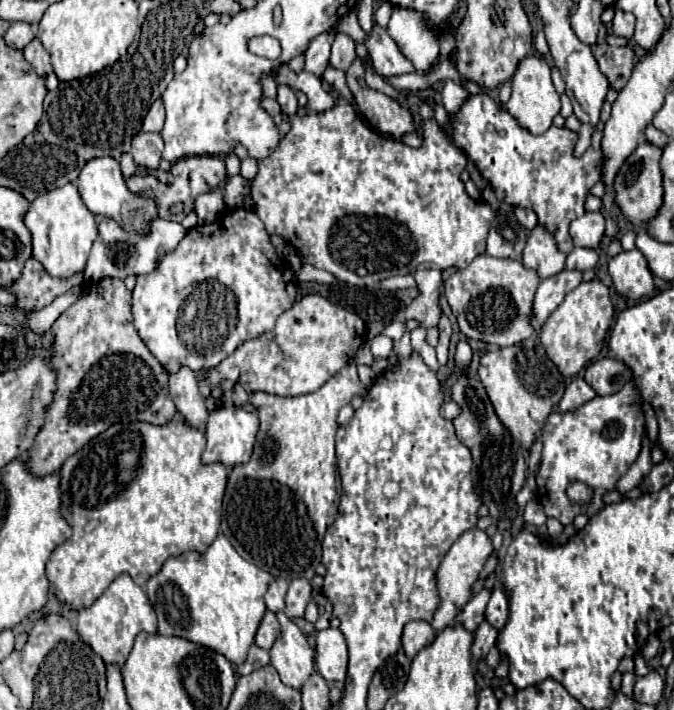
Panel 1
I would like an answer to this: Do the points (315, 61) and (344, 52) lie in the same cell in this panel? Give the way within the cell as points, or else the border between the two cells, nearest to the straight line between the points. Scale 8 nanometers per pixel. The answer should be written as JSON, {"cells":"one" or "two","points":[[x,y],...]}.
{"cells":"two","points":[[329,65],[331,47],[334,43],[337,33]]}

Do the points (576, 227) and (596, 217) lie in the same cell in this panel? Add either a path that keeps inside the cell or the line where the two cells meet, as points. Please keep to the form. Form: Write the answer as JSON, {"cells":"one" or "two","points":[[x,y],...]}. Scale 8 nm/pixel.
{"cells":"one","points":[[584,223]]}

